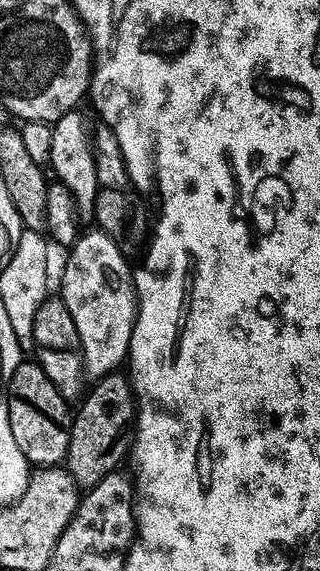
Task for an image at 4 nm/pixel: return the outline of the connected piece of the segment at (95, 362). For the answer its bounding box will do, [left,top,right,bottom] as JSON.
[61,229,137,381]

